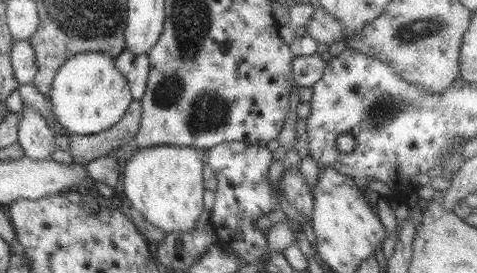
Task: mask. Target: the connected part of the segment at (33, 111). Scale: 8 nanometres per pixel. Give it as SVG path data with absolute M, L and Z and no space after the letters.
M25 105L22 109L22 117L18 124L18 143L22 146L25 156L36 160L52 159L52 153L57 150L57 133L52 129L51 124L48 124L48 120L40 114L40 110L28 105Z

